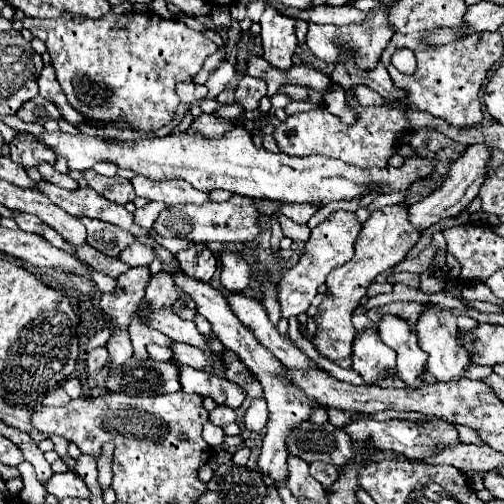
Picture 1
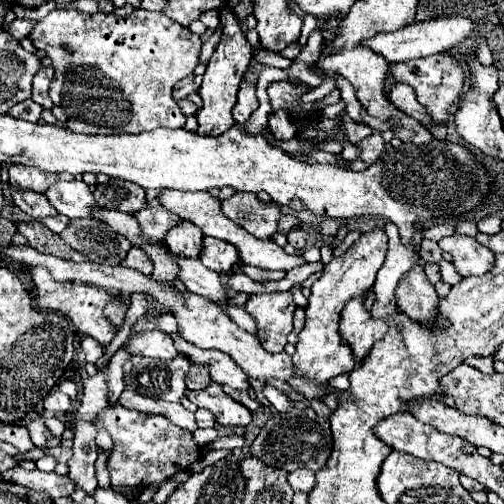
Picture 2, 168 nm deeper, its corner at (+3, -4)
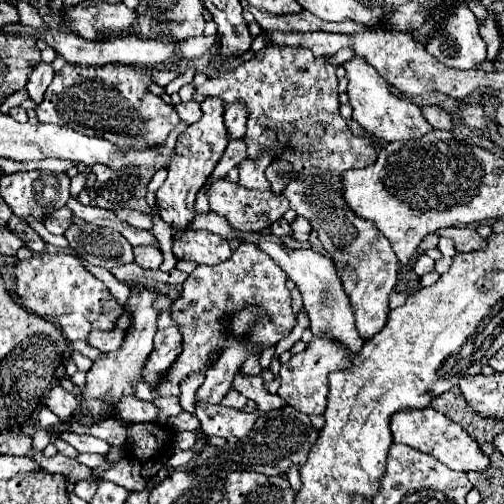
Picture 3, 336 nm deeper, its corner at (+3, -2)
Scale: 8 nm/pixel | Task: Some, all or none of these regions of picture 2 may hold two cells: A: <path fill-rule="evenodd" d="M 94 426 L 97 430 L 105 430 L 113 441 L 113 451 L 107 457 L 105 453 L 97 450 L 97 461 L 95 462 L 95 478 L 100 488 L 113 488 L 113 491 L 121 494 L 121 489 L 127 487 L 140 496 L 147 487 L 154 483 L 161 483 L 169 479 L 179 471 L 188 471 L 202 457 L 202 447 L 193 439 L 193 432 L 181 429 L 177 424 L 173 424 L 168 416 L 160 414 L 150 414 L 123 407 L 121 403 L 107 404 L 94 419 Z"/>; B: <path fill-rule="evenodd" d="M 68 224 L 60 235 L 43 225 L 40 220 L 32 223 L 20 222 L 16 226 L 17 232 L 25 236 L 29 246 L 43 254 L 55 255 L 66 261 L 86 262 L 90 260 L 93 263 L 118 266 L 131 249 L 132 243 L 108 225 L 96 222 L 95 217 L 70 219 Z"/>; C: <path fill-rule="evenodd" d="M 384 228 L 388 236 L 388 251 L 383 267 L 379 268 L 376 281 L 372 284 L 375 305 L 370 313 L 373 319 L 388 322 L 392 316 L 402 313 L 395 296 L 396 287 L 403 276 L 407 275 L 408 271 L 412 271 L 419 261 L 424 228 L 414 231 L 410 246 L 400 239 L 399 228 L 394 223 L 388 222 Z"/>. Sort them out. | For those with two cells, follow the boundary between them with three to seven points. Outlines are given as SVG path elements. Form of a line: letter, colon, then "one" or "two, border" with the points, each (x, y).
A: two, border (108, 457), (106, 468), (110, 477), (110, 487)
B: two, border (60, 235), (69, 246), (84, 254), (88, 259)
C: one

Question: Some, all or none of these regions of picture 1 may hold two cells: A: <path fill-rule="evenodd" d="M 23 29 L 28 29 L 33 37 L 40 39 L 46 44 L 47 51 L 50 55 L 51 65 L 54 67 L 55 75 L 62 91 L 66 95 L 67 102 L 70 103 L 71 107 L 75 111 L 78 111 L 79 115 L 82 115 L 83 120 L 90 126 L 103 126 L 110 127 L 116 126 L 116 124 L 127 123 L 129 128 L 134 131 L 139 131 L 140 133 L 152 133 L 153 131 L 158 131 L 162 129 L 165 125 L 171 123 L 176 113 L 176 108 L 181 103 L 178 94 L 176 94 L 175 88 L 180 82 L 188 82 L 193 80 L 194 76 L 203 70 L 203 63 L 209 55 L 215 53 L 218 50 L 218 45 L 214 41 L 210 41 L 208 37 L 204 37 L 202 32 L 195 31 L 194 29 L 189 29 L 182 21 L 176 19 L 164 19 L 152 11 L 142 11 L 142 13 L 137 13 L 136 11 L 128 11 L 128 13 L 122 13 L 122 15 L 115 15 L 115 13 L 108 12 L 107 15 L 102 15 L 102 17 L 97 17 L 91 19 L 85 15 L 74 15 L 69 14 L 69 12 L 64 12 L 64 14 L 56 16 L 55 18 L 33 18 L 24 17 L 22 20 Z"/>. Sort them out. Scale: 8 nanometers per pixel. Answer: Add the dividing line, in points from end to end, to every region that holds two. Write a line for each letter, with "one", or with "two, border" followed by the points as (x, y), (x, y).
A: one

